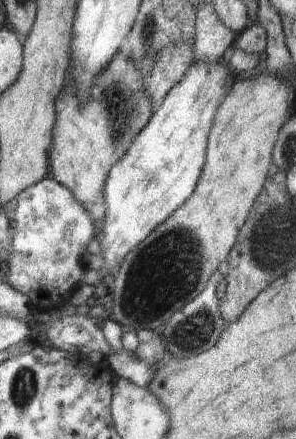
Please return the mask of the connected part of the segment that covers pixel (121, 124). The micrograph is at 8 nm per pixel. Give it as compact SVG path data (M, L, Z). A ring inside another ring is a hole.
M119 51L119 53L116 54L116 57L111 61L111 64L106 66L105 69L103 69L103 72L98 76L98 79L90 92L89 100L85 104L79 104L74 97L74 92L67 86L65 86L64 91L56 100L57 120L56 127L54 129L54 146L50 151L51 155L49 155L48 158L50 163L49 176L51 176L54 181L57 181L57 184L63 185L66 189L69 189L69 192L74 196L74 199L82 206L82 209L85 209L89 218L94 220L97 224L100 224L103 221L106 209L104 205L103 187L107 173L111 170L111 167L115 163L118 163L125 156L125 153L129 150L131 143L133 143L135 137L145 128L145 125L147 125L148 120L151 118L154 111L154 109L150 107L150 100L144 91L145 83L143 79L145 78L142 77L142 74L126 59L126 56L123 56Z

